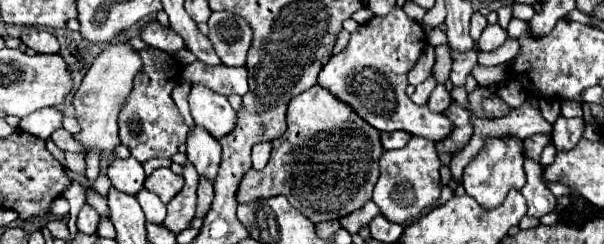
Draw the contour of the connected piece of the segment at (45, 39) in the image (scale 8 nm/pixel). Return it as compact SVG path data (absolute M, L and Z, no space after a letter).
M26 28L20 38L28 48L32 48L36 52L42 52L42 54L56 54L58 52L58 40L42 28Z

